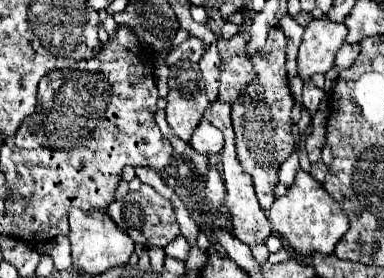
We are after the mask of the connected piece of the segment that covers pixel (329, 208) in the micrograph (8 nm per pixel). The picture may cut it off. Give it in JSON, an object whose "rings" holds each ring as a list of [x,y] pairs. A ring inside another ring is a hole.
{"rings":[[[299,170],[295,184],[289,188],[287,196],[277,198],[271,210],[267,210],[267,218],[273,224],[273,230],[277,236],[285,240],[285,244],[299,256],[307,258],[313,254],[333,254],[335,244],[341,240],[341,236],[349,230],[349,222],[345,218],[345,212],[329,198],[329,194],[321,188],[319,182],[315,182],[307,172]]]}

